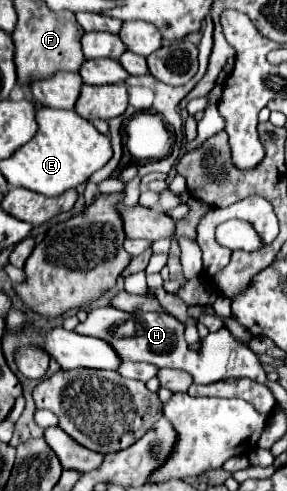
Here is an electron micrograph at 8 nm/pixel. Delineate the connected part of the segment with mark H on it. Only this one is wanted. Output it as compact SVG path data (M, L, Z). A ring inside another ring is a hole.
M98 307L92 309L86 317L86 321L76 325L76 333L80 335L90 335L104 339L120 357L120 361L142 361L142 363L152 363L158 369L170 367L170 369L180 369L192 375L194 383L216 383L224 379L240 379L240 377L250 377L258 383L266 383L266 373L258 361L258 357L238 339L232 337L232 333L222 327L216 333L208 333L202 339L202 345L198 351L190 349L188 343L184 341L184 325L164 313L124 313L114 307ZM126 321L134 321L136 333L132 337L120 335L118 327Z

